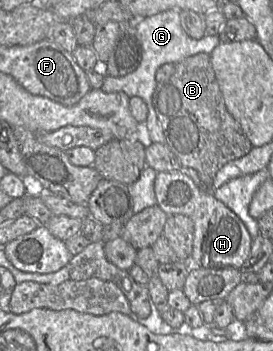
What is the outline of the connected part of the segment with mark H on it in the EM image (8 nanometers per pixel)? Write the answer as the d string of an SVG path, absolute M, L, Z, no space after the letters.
M158 172L154 182L157 205L168 215L183 214L194 223L192 267L241 268L251 251L253 238L242 220L213 194L200 190L193 180L181 172Z

